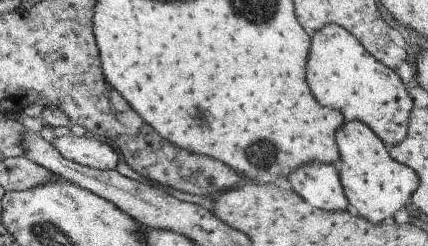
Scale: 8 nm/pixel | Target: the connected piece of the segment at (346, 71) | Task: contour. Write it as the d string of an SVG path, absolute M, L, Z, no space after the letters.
M325 24L310 35L310 46L304 70L306 84L319 105L340 111L345 122L357 120L364 123L387 148L405 137L412 102L404 83L395 70L369 55L357 38L353 37L344 27Z

